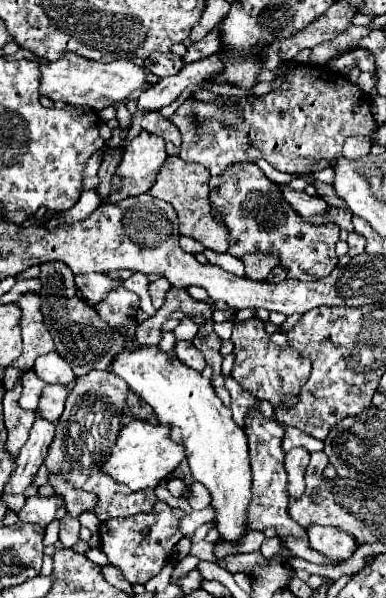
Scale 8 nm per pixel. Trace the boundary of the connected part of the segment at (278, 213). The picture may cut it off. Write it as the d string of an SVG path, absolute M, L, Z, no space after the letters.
M233 163L229 165L221 175L209 179L209 197L213 207L221 207L225 211L223 221L231 235L231 247L229 253L233 257L241 257L245 253L279 253L281 267L287 271L287 277L297 277L299 281L317 281L321 277L327 277L335 265L335 243L339 241L339 227L337 225L309 225L305 223L285 201L281 201L281 195L277 193L277 185L269 181L263 171L255 163Z

